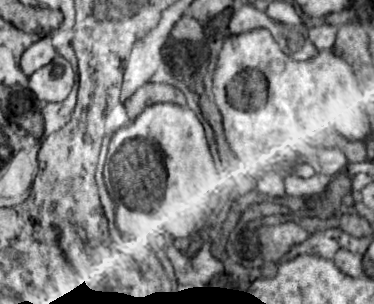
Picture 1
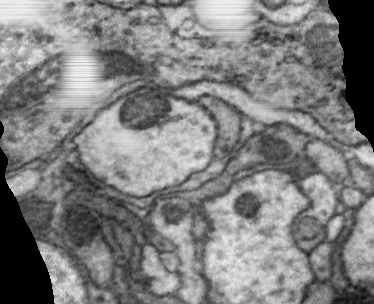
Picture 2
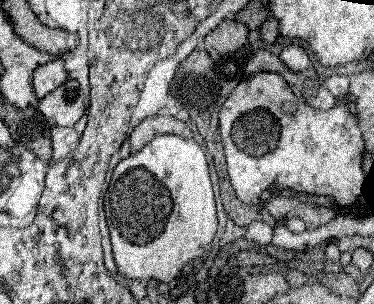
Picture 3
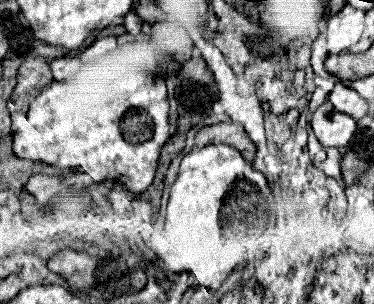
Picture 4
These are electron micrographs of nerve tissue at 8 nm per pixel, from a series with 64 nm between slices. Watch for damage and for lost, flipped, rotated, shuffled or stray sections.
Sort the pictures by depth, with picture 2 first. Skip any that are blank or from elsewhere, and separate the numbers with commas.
2, 4, 1, 3

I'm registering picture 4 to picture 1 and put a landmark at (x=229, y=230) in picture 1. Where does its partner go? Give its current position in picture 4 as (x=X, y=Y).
(x=128, y=261)

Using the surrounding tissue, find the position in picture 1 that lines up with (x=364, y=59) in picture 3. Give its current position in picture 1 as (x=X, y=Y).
(x=346, y=10)

